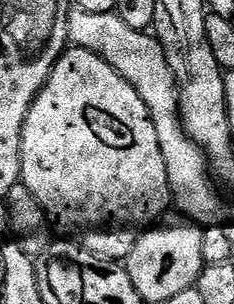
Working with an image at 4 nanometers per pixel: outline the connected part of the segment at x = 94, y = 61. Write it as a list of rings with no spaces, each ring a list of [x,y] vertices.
[[[73,45],[67,46],[66,50],[62,52],[48,81],[42,87],[41,93],[34,99],[30,112],[26,114],[26,120],[22,126],[22,178],[20,183],[21,186],[28,189],[28,193],[32,193],[32,197],[42,206],[43,211],[55,224],[58,222],[64,230],[79,231],[82,234],[80,243],[85,250],[111,261],[125,260],[139,237],[139,232],[133,231],[133,227],[142,229],[153,224],[155,222],[153,219],[165,209],[166,203],[168,207],[172,199],[168,169],[164,169],[164,153],[160,153],[160,141],[156,138],[156,125],[152,125],[148,105],[144,105],[144,101],[140,101],[140,93],[136,93],[136,89],[132,89],[132,85],[128,85],[128,81],[124,81],[124,77],[120,77],[120,73],[116,73],[116,69],[112,69],[112,65],[108,65],[108,61],[104,61],[99,55],[88,49]]]

